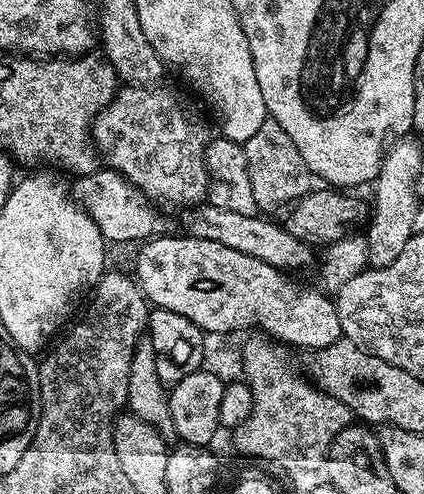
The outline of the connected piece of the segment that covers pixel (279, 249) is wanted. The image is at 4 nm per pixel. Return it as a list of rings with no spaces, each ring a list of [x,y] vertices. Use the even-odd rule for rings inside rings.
[[[210,206],[203,209],[193,220],[190,233],[196,238],[213,240],[223,244],[224,247],[233,248],[236,251],[244,252],[249,256],[263,260],[284,270],[294,272],[309,267],[315,260],[316,249],[308,242],[301,241],[291,236],[284,225],[273,224],[265,220],[263,216],[251,215],[242,216],[239,212],[227,212],[225,209],[215,209]]]

